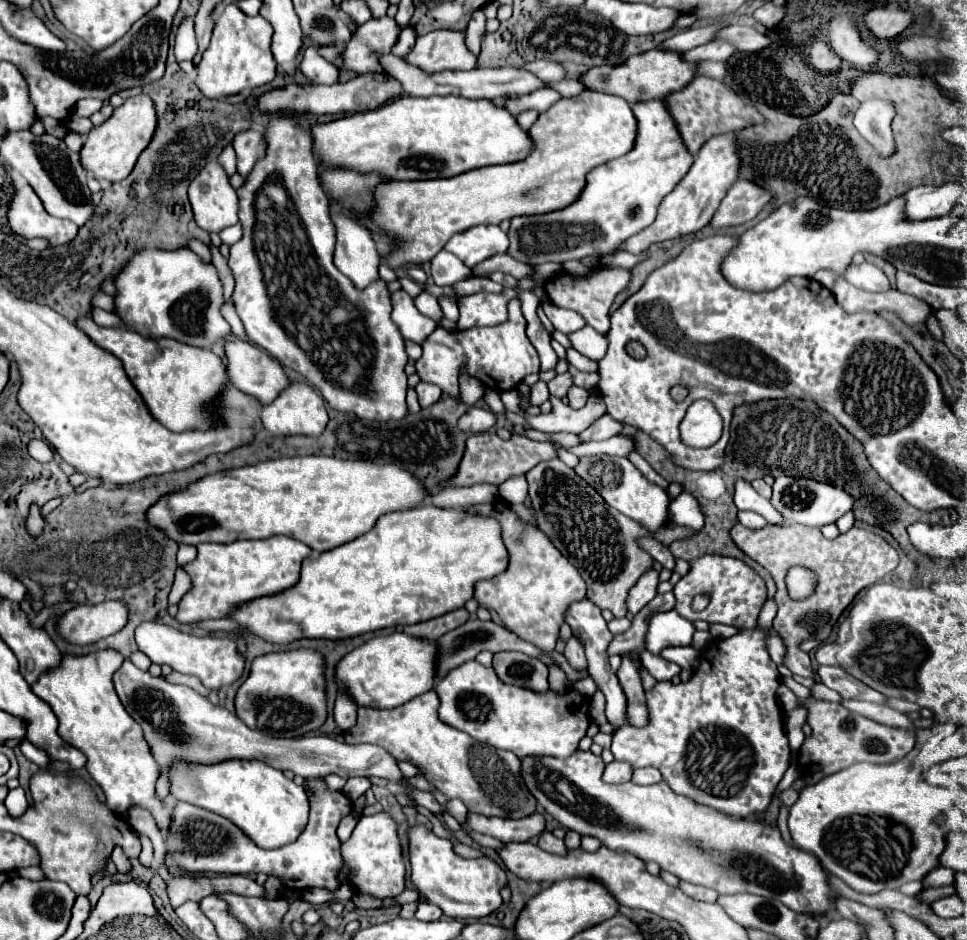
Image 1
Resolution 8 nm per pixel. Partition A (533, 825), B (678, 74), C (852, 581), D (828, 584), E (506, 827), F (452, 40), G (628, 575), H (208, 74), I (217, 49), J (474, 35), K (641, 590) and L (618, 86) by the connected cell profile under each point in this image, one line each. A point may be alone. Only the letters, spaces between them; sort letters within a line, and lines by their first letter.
A E
B L
C D
F
G
H I
J
K

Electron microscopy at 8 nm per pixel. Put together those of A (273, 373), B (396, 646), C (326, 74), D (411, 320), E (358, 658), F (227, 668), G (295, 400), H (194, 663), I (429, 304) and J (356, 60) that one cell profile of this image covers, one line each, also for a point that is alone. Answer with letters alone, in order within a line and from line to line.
A
B E
C
D
F H
G
I
J

